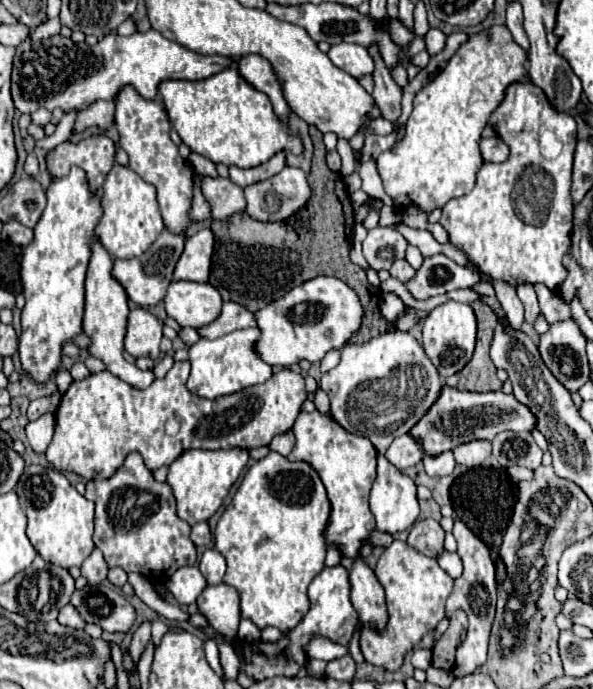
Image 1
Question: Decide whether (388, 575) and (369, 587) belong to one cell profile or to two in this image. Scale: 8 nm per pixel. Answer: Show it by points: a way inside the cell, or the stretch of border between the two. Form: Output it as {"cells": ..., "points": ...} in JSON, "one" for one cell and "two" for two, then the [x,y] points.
{"cells":"two","points":[[363,625],[370,624],[373,628],[380,631],[387,627],[388,610],[385,592],[379,583],[379,579],[375,576],[374,570]]}

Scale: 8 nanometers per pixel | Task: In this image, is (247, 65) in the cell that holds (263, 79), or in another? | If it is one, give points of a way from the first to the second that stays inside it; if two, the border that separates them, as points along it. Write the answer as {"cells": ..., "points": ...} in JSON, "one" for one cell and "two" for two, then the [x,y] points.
{"cells":"one","points":[[254,74]]}

